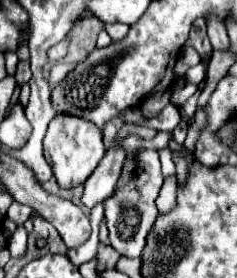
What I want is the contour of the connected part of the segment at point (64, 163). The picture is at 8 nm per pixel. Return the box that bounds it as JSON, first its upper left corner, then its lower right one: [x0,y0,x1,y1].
[43,113,105,189]

